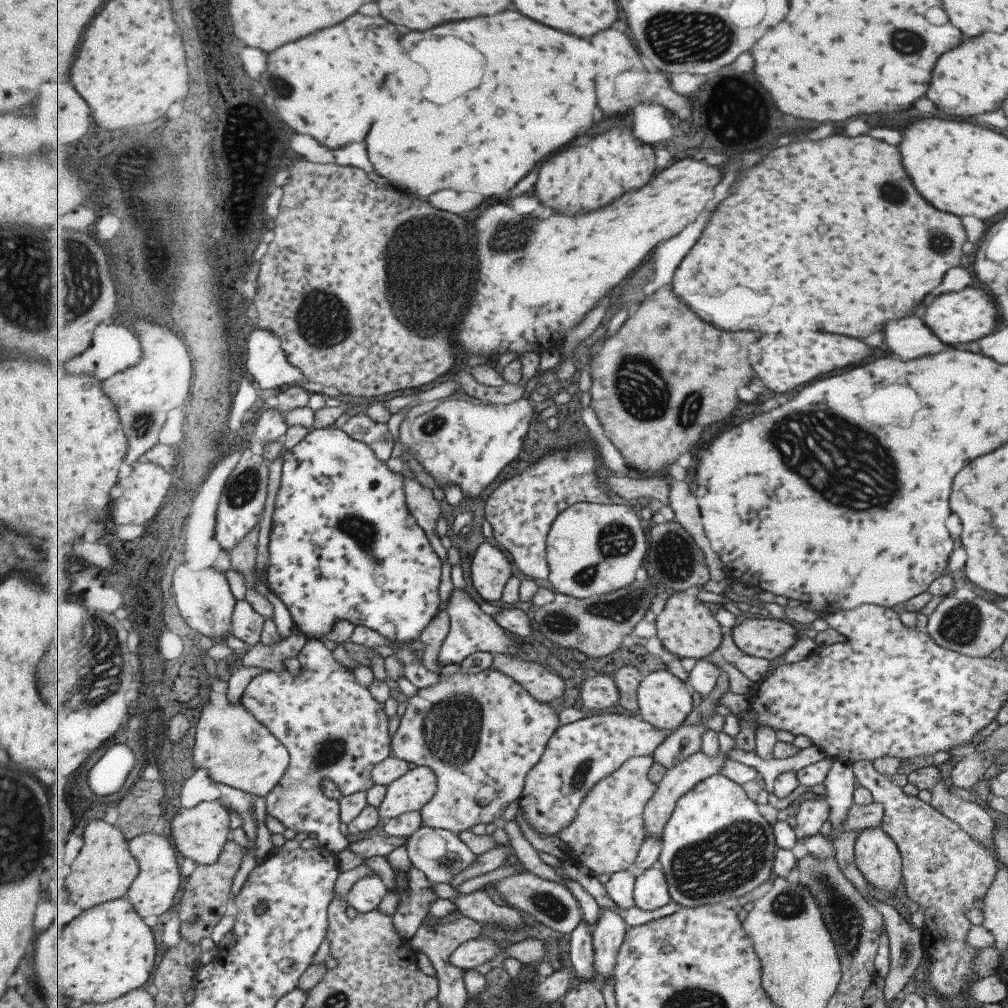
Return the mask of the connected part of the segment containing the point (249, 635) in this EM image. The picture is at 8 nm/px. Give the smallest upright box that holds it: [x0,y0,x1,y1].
[233,598,265,646]

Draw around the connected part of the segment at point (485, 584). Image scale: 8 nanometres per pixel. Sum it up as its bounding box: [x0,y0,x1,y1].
[471,541,512,602]

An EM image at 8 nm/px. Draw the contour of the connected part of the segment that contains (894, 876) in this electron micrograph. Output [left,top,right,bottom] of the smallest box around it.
[854,827,902,896]

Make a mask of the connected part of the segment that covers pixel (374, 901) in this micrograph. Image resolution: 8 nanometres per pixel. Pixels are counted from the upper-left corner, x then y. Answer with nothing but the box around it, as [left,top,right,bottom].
[346,875,387,913]

